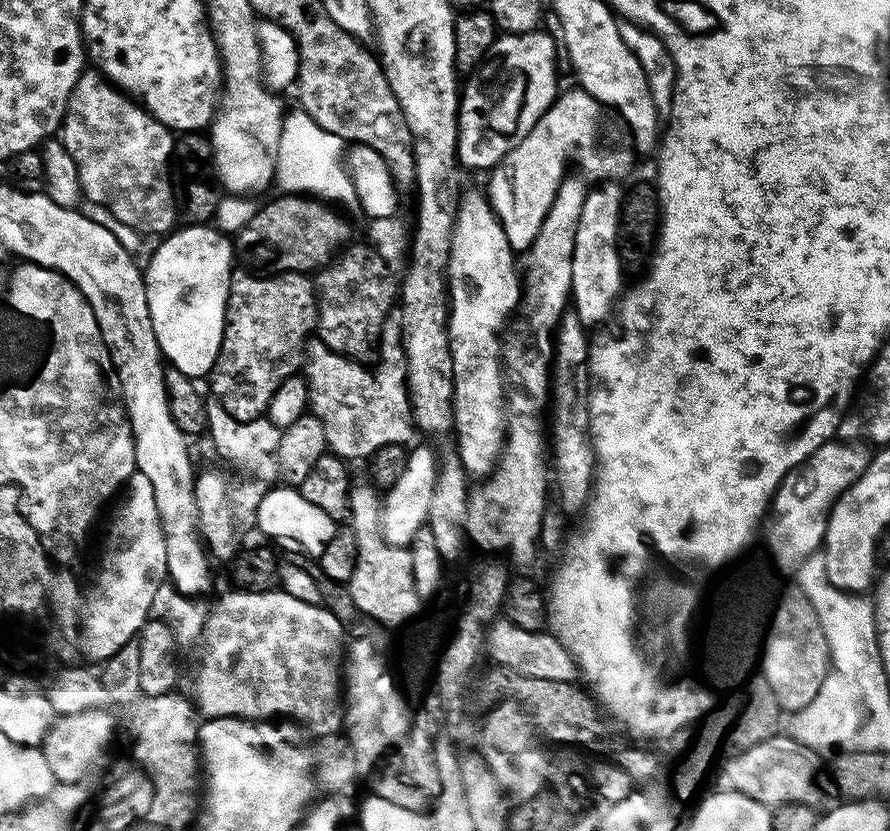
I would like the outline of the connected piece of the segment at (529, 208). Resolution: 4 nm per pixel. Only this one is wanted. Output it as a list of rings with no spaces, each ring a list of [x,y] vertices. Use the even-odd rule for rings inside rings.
[[[573,86],[569,92],[561,91],[555,102],[542,114],[542,118],[538,118],[534,127],[521,138],[511,151],[507,152],[496,168],[489,173],[490,180],[488,190],[486,189],[486,197],[503,226],[513,251],[527,251],[535,241],[547,212],[551,210],[551,204],[555,200],[560,183],[566,177],[564,159],[567,156],[573,156],[576,159],[577,166],[585,173],[580,172],[589,181],[598,180],[594,182],[612,182],[618,178],[615,176],[626,175],[632,156],[634,157],[629,129],[605,105],[579,86]]]

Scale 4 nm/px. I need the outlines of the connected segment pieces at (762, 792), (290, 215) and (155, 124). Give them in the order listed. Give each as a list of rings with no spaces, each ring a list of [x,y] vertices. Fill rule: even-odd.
[[[777,734],[736,754],[724,768],[724,780],[728,783],[725,785],[731,791],[754,798],[769,810],[781,806],[803,806],[816,810],[824,800],[824,788],[820,785],[820,760],[816,756],[819,756],[817,749],[807,748],[799,739],[792,737],[791,740],[788,736]]]
[[[300,194],[295,197],[296,212],[292,209],[291,199],[272,200],[268,205],[257,207],[256,216],[243,229],[235,233],[234,252],[244,264],[249,264],[249,269],[259,270],[264,274],[275,274],[277,272],[303,272],[305,274],[315,273],[324,267],[332,259],[334,253],[345,247],[353,239],[352,228],[333,210],[327,203],[313,198],[308,194]]]
[[[104,82],[101,88],[96,88],[93,92],[84,87],[77,86],[72,91],[68,111],[64,114],[62,127],[58,132],[58,139],[77,167],[83,195],[88,195],[96,204],[105,204],[112,211],[111,219],[131,228],[137,234],[171,233],[177,223],[176,216],[178,220],[178,205],[170,179],[170,159],[174,143],[174,134],[170,132],[172,130],[169,125],[158,122],[151,112],[129,99],[111,82]]]

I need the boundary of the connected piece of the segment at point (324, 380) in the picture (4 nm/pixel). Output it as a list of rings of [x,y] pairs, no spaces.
[[[387,321],[380,340],[383,360],[373,372],[361,361],[333,351],[318,338],[306,348],[304,379],[308,385],[308,406],[323,424],[329,451],[343,460],[371,457],[386,444],[405,445],[414,433],[399,323]]]

